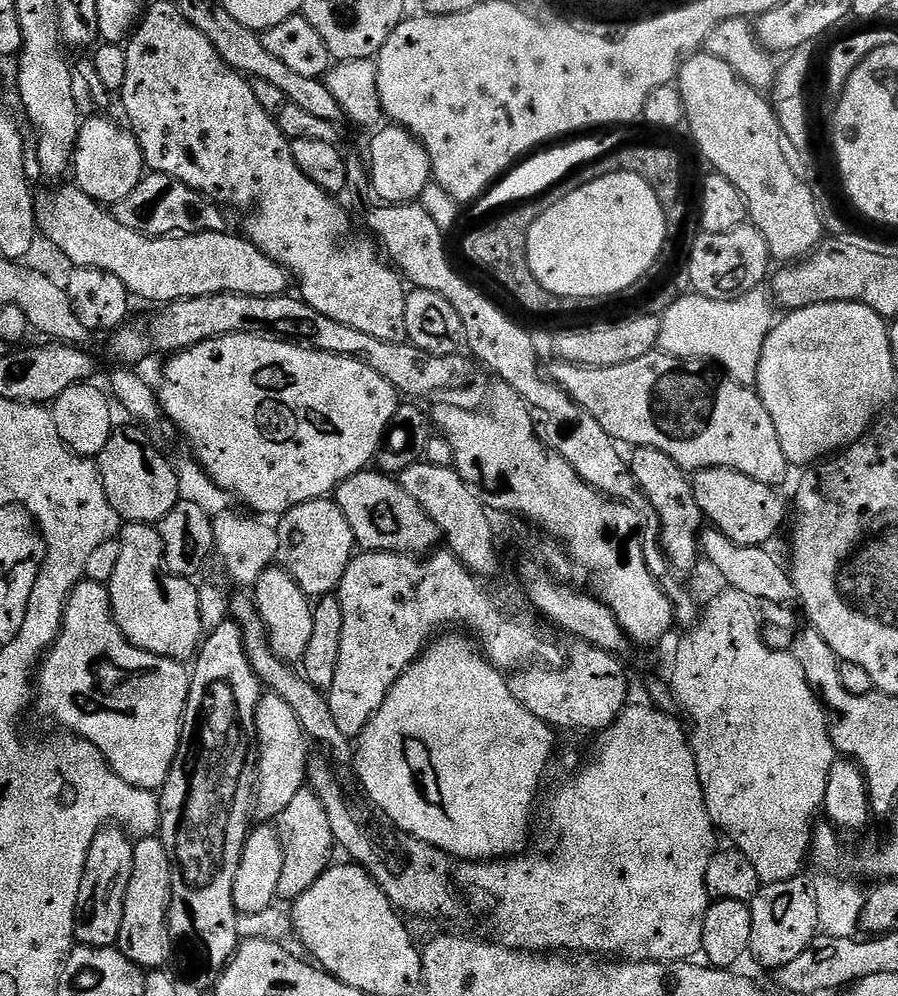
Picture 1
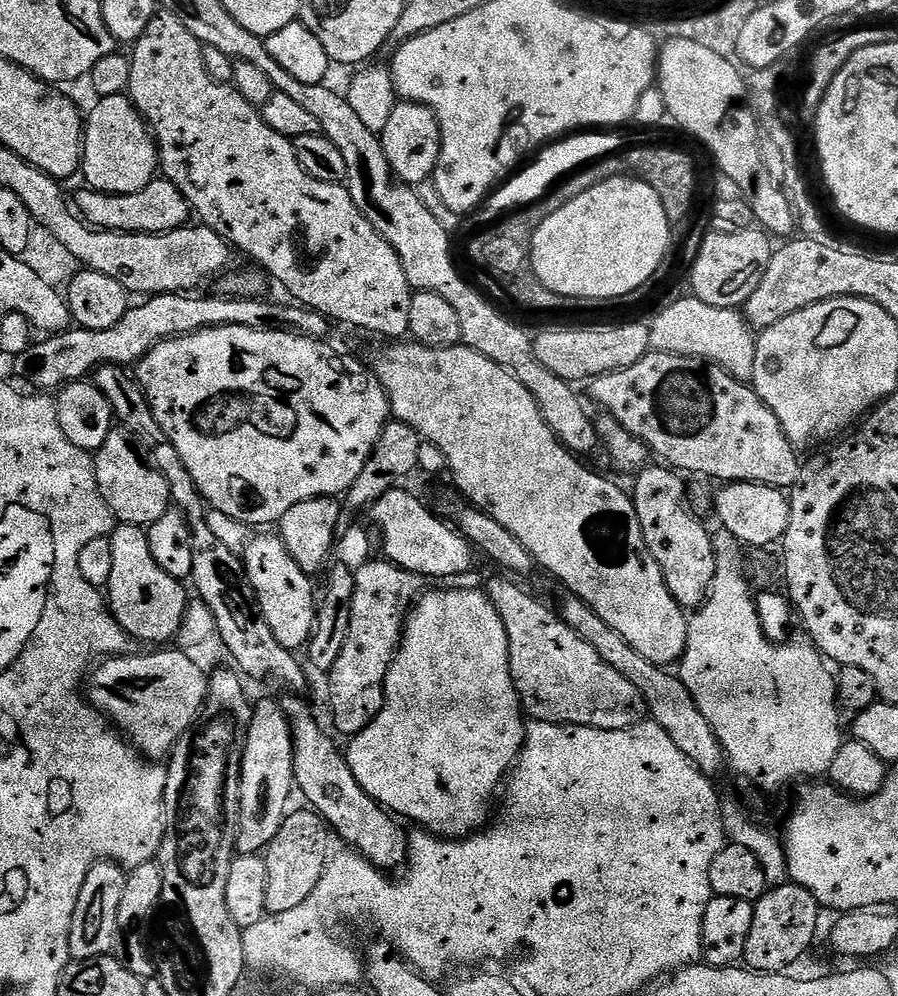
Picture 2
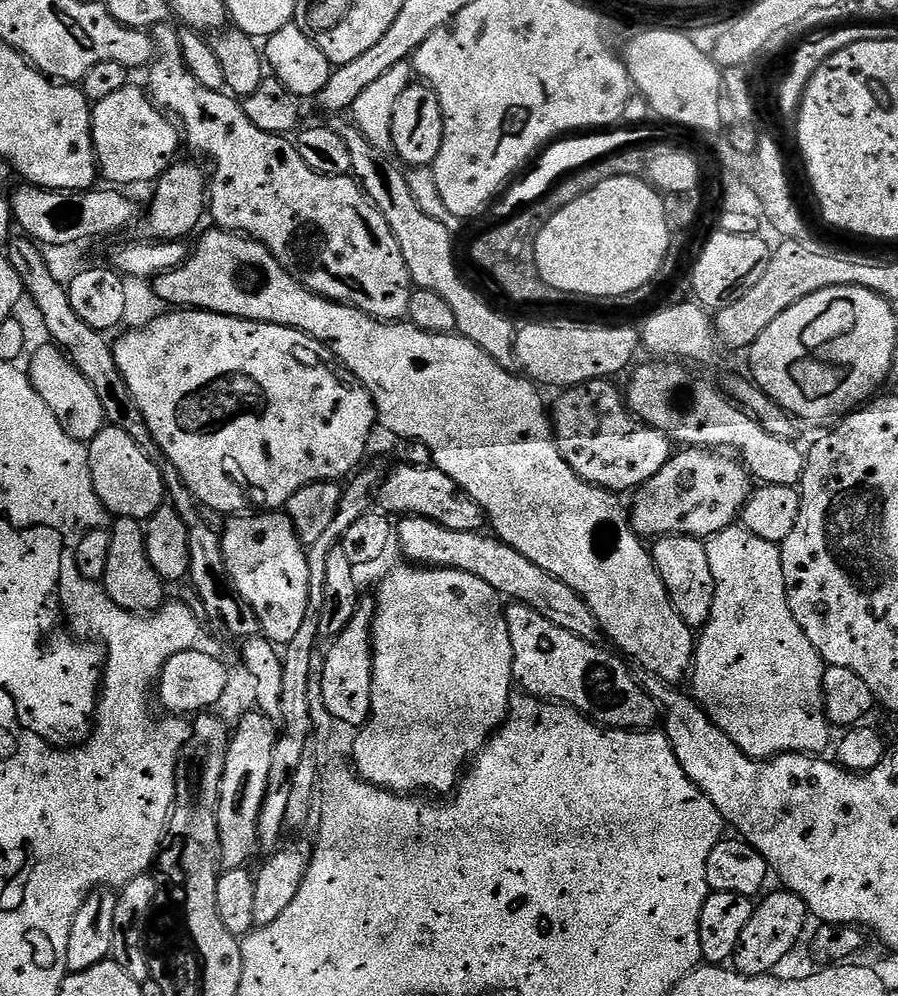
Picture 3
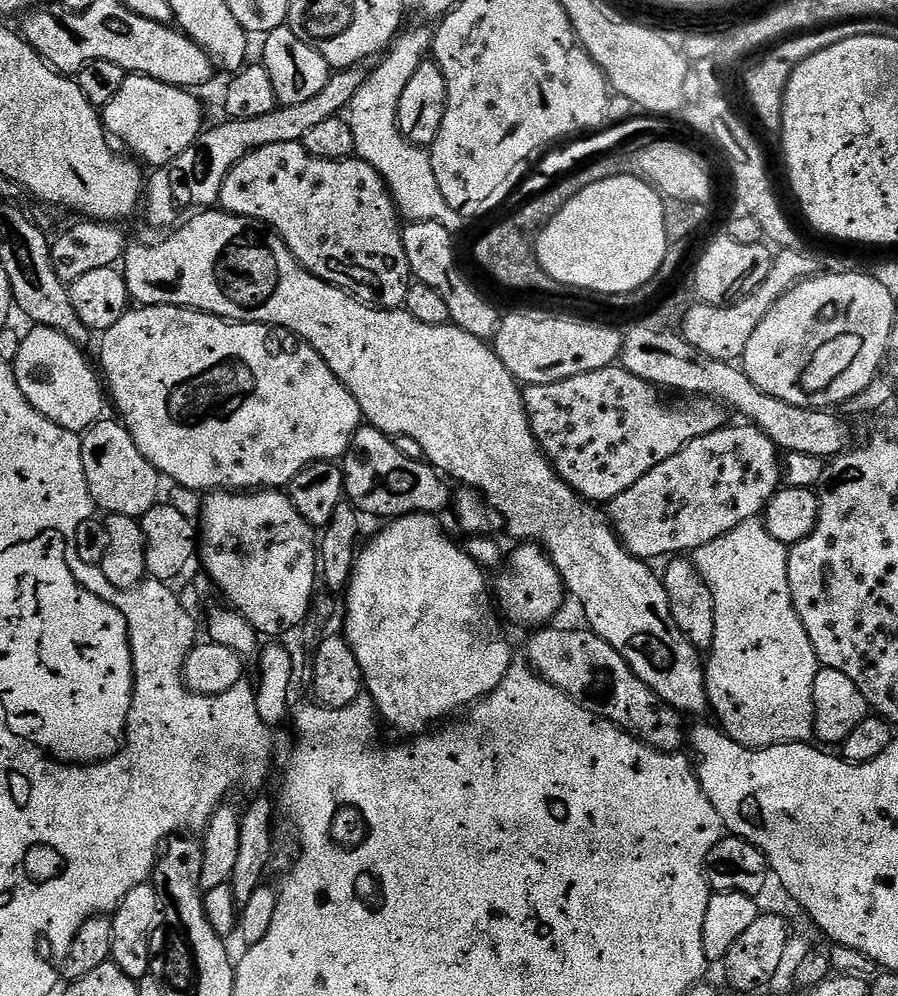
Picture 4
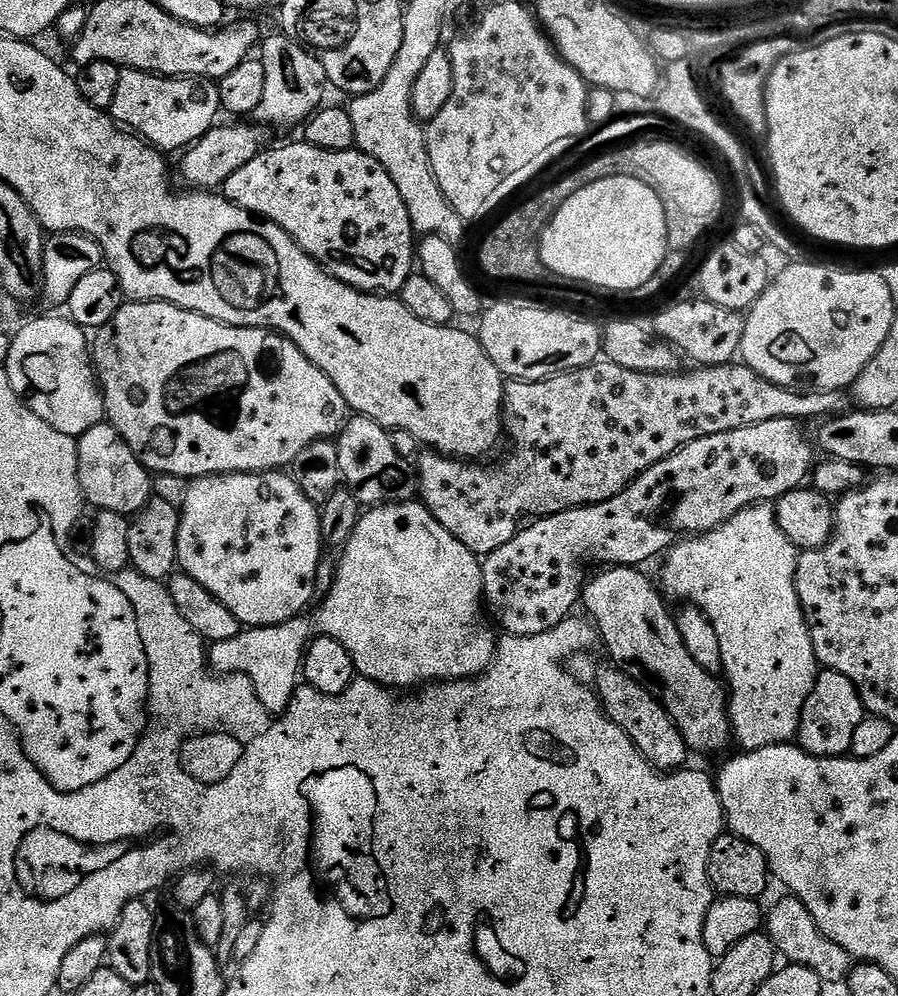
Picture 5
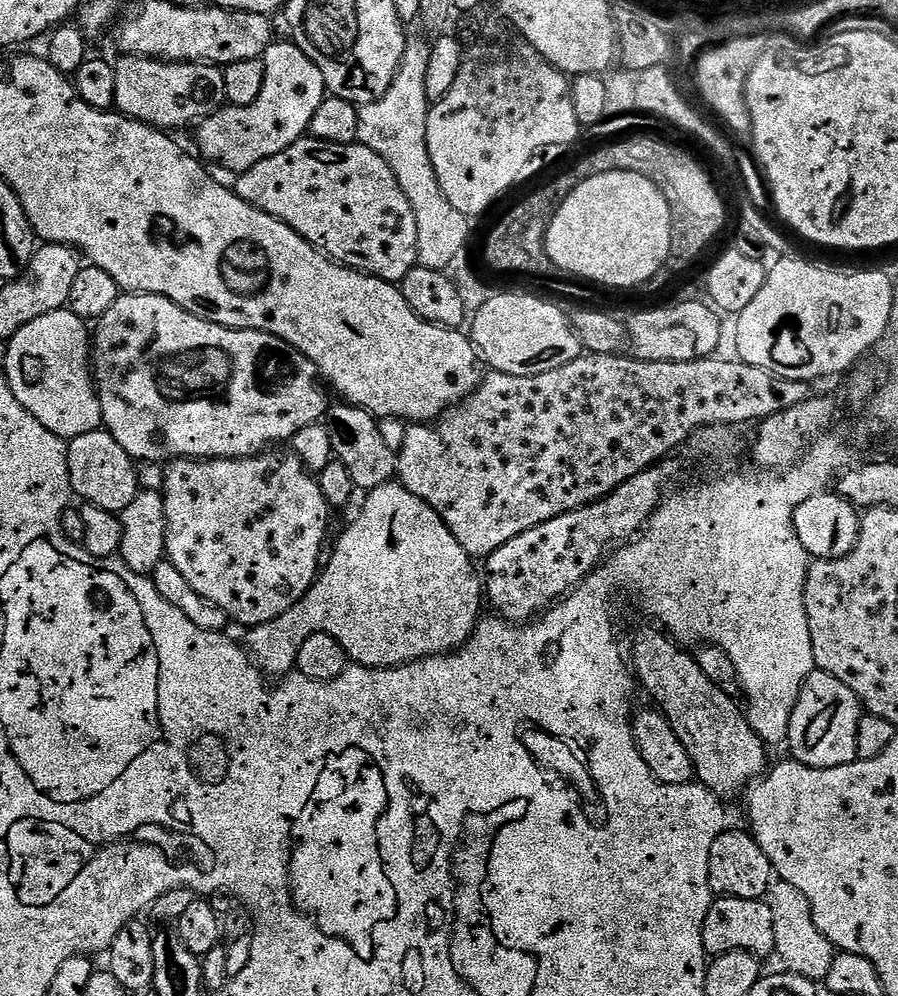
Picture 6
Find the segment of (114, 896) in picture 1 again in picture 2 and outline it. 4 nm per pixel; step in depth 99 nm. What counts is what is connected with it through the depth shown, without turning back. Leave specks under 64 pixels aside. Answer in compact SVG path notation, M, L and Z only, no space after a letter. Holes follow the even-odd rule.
M99 860L86 874L82 894L78 894L78 906L74 906L74 918L70 926L68 954L73 961L89 960L109 955L115 949L118 930L118 906L122 906L122 890L128 881L125 869L115 860Z

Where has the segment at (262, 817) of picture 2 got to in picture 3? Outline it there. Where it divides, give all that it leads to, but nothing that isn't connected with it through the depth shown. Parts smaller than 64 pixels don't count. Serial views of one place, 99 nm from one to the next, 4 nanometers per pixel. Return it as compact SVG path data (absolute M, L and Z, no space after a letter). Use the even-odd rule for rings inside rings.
M249 710L231 733L226 754L226 770L220 787L218 802L218 842L220 863L225 869L248 868L251 858L258 852L258 814L262 814L262 802L266 798L266 786L270 782L270 762L278 739L277 725L262 713Z

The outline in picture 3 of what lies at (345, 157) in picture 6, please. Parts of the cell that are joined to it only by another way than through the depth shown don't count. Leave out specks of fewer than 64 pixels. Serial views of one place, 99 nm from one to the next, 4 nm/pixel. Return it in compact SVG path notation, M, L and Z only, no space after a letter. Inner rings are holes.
M163 23L154 29L154 59L147 69L146 88L157 108L173 117L180 116L179 123L185 137L204 136L204 152L216 167L210 172L206 197L210 220L212 216L216 223L213 225L264 244L299 284L327 300L350 304L375 320L403 321L408 315L414 291L412 275L406 266L406 258L402 258L394 230L390 230L386 218L382 218L380 211L372 205L359 180L351 175L327 176L310 170L310 166L302 162L291 139L258 130L258 126L246 118L243 103L227 91L206 90L206 86L202 86L202 82L198 82L196 75L188 69L182 40L176 37L174 29L168 27L167 23Z

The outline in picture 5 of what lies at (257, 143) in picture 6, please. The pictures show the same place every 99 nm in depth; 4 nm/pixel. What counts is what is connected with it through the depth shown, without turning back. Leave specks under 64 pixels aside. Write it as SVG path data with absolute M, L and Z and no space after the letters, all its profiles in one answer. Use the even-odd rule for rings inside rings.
M287 34L279 35L272 36L269 40L267 37L262 44L262 59L266 66L266 91L262 94L262 102L254 116L261 125L273 124L276 128L288 128L291 124L303 125L308 117L321 107L320 99L324 96L328 79L322 70L322 62L311 56L307 48L297 44L295 39Z

